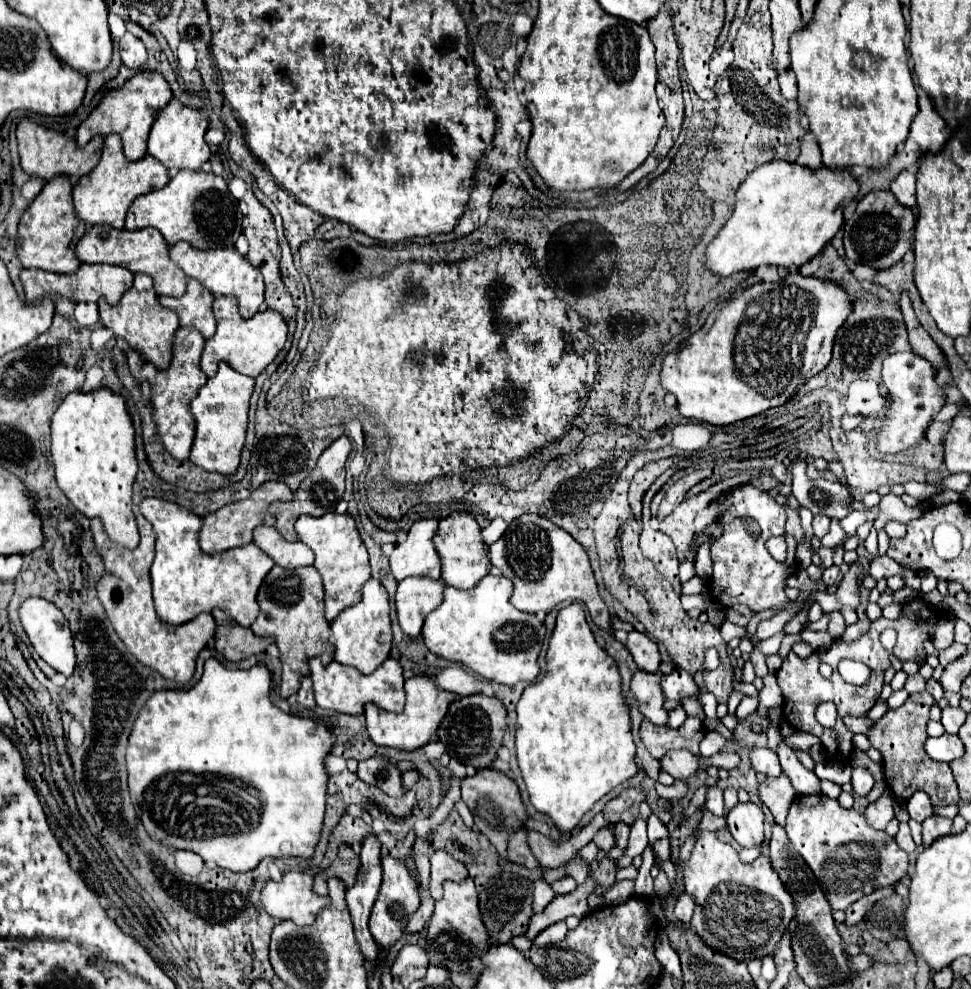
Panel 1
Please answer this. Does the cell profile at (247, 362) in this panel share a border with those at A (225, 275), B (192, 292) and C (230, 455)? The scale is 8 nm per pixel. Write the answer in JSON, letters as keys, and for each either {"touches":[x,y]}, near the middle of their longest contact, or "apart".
{"A":{"touches":[237,306]},"B":{"touches":[214,319]},"C":{"touches":[232,369]}}

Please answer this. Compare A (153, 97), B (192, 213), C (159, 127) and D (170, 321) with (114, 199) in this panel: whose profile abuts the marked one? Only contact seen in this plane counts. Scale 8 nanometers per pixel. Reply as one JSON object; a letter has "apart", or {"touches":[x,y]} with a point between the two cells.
{"A":{"touches":[122,148]},"B":{"touches":[141,195]},"C":{"touches":[158,161]},"D":"apart"}

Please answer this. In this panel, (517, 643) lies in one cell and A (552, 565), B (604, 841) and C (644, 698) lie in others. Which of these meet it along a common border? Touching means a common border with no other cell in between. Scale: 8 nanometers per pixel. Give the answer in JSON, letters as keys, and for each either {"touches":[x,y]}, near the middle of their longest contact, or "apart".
{"A":{"touches":[510,596]},"B":"apart","C":"apart"}

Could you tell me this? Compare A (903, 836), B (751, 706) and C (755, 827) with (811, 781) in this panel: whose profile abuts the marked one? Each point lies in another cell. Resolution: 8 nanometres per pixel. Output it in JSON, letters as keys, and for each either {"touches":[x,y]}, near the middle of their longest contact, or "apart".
{"A":"apart","B":"apart","C":"apart"}

